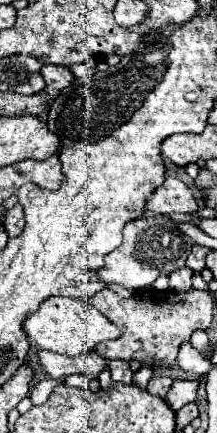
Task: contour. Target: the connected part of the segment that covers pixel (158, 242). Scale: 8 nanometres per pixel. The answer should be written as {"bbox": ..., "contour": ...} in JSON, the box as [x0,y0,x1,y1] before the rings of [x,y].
{"bbox":[99,216,195,290],"contour":[[[143,216],[123,228],[123,244],[115,252],[107,254],[105,268],[99,270],[99,278],[105,284],[115,282],[131,290],[149,288],[157,280],[157,276],[183,268],[193,246],[195,240],[185,236],[179,230],[179,224],[175,224],[169,216]]]}

